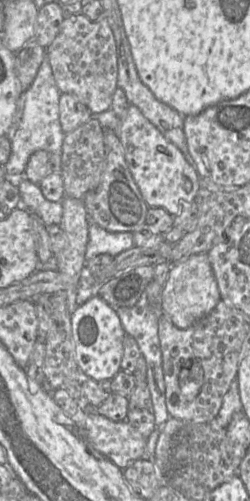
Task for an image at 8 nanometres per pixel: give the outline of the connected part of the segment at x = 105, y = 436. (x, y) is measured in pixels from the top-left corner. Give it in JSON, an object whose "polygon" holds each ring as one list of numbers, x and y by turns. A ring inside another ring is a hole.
{"polygon":[[81,409,72,417,72,420,82,429,92,447,121,470,141,459,146,451,147,440,136,432,127,421,115,422,96,412,86,415]]}

